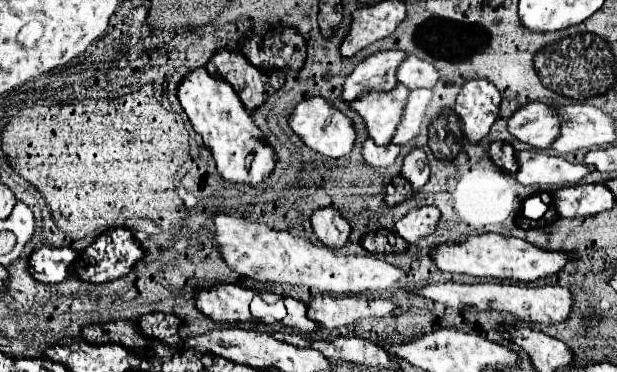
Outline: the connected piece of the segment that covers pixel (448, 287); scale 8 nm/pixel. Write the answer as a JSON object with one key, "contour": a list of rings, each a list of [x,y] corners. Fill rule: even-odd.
{"contour":[[[438,282],[438,284],[428,284],[424,288],[416,288],[416,294],[430,298],[434,302],[440,302],[444,306],[456,308],[456,310],[460,310],[462,306],[478,311],[495,310],[512,314],[530,324],[566,322],[574,306],[572,290],[562,288],[562,286],[528,286],[528,284],[496,284],[496,282],[484,282],[484,284]]]}

